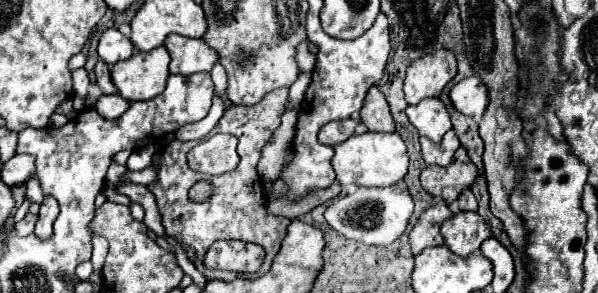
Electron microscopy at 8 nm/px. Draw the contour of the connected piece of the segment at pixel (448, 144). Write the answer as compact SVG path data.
M449 130L443 140L439 144L427 140L427 138L421 138L421 150L423 150L423 160L427 164L435 164L435 166L449 166L451 160L453 160L453 154L455 150L459 148L459 138L455 136L453 130Z

